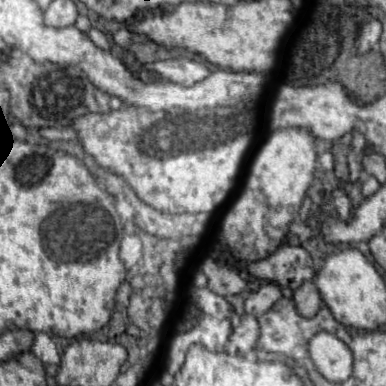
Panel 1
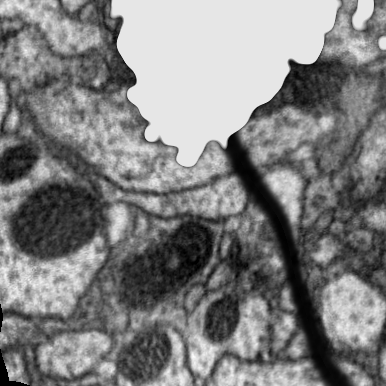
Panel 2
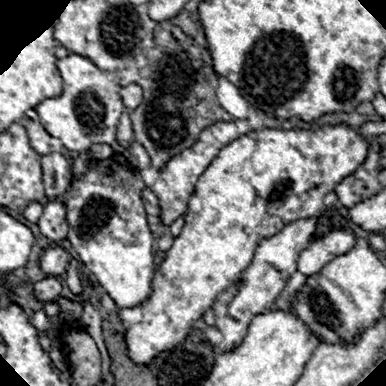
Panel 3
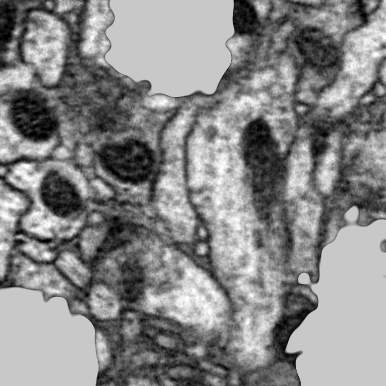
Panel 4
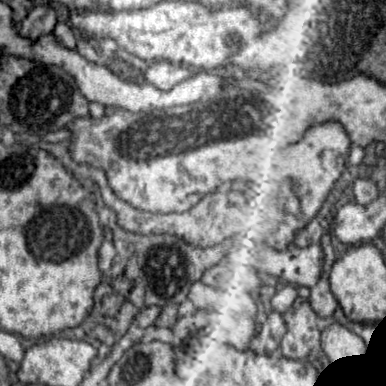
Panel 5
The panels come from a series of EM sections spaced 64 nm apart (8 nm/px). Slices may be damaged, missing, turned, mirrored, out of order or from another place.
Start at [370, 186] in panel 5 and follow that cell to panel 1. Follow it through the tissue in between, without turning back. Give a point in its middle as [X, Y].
[342, 203]

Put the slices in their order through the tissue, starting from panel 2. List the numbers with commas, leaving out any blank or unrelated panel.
2, 3, 4, 1, 5

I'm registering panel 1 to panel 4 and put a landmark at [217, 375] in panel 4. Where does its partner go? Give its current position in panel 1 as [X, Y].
[351, 142]

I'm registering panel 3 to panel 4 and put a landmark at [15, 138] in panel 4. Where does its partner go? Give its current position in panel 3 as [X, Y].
[92, 37]

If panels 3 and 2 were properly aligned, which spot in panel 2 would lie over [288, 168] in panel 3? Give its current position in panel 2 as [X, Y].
[119, 139]

